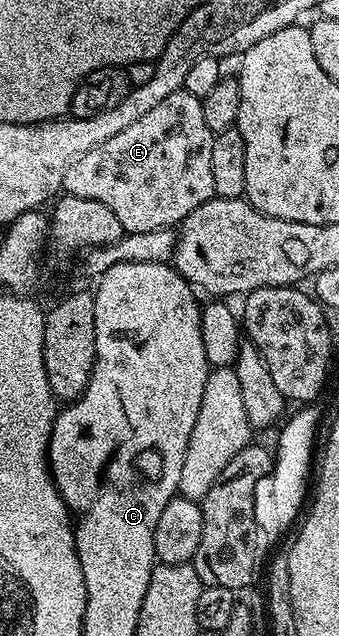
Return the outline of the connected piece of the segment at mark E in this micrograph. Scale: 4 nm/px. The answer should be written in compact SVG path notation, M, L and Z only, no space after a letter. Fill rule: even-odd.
M178 90L161 104L156 104L146 116L141 116L129 124L129 128L117 132L117 136L109 136L103 144L97 144L85 152L69 168L65 168L63 190L70 197L97 200L97 204L105 204L113 216L121 223L124 234L133 232L153 232L178 227L201 204L215 197L213 188L213 140L209 124L205 124L203 99L193 96L187 90Z

